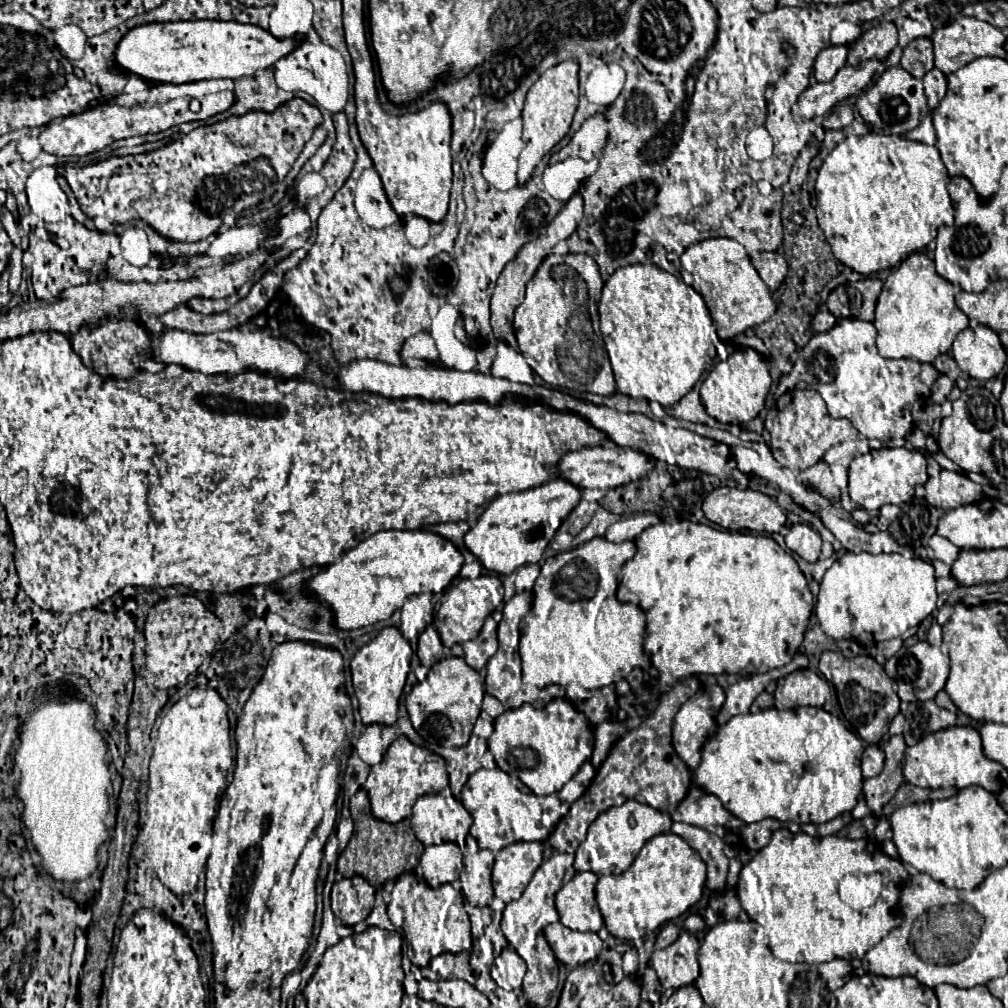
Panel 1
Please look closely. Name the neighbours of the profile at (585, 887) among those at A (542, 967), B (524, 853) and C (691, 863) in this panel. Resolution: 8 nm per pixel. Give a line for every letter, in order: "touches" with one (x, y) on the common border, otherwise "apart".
A: touches (557, 892)
B: apart
C: touches (597, 903)

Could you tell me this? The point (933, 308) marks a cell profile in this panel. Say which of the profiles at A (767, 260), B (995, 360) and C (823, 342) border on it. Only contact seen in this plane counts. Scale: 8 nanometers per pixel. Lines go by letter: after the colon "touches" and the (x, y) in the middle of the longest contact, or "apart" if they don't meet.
A: apart
B: touches (957, 334)
C: touches (893, 358)

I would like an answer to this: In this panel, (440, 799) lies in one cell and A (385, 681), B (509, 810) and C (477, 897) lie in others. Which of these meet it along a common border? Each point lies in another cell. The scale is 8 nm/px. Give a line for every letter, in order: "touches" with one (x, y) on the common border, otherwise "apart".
A: apart
B: touches (468, 813)
C: touches (465, 843)

